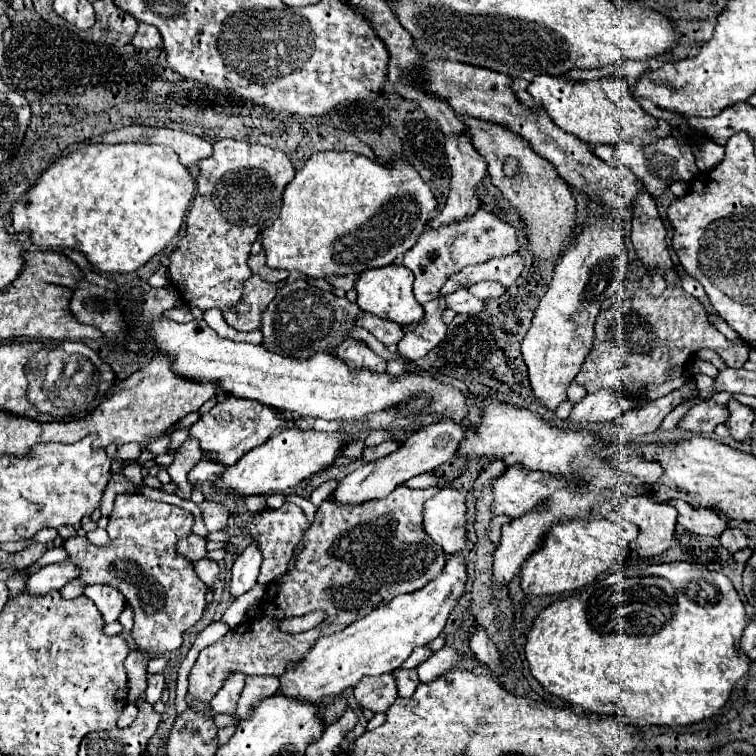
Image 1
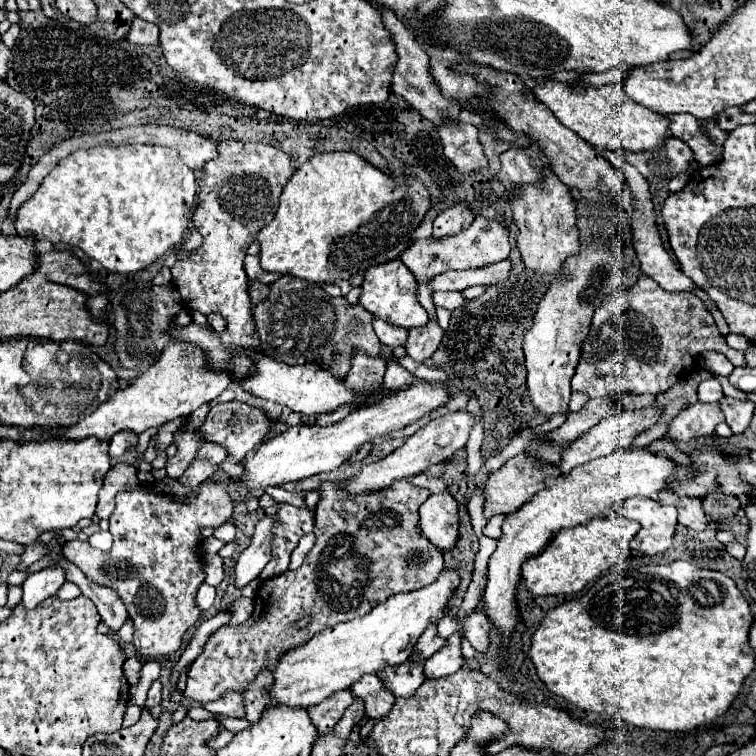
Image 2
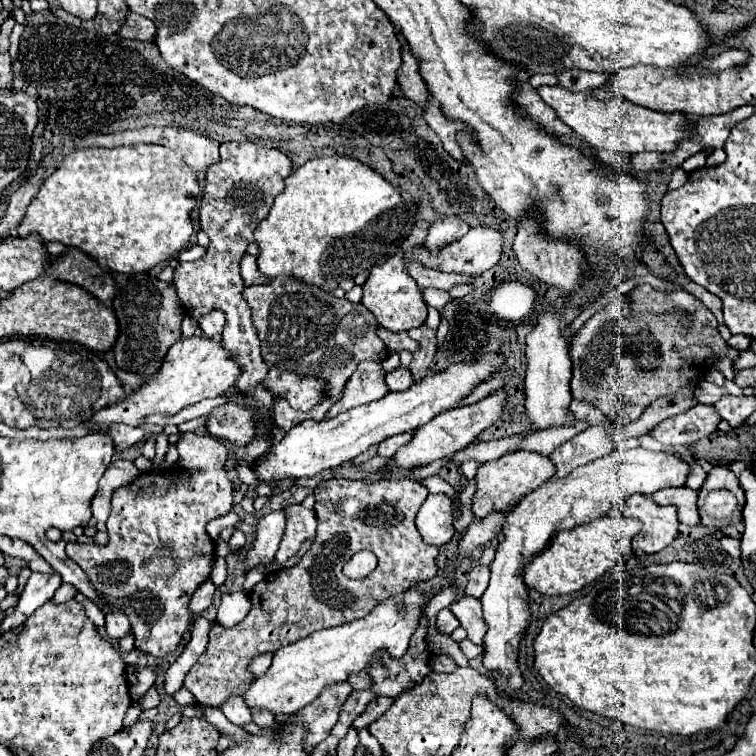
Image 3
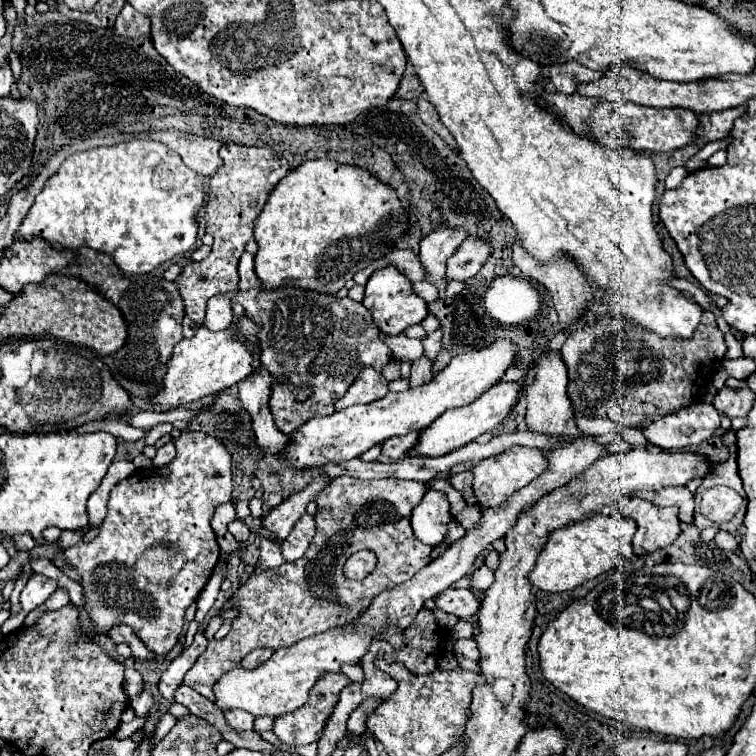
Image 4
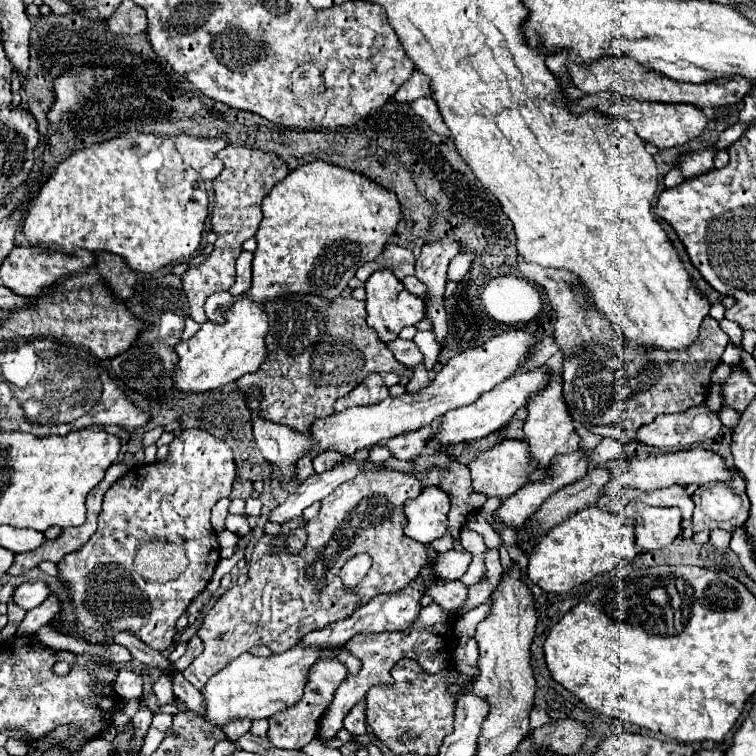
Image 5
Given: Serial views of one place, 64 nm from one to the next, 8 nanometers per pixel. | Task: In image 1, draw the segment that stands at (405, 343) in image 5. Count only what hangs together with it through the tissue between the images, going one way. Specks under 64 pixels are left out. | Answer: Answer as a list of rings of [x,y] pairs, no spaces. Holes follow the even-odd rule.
[[[364,314],[358,324],[364,326],[368,332],[372,332],[384,344],[398,344],[404,338],[402,326],[398,326],[396,322],[388,322],[388,320],[370,316],[370,314]]]

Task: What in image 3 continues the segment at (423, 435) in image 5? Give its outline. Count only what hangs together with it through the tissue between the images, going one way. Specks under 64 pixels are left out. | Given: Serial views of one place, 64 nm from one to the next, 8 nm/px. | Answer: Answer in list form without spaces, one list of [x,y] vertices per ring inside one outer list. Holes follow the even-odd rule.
[[[406,432],[406,434],[398,434],[398,436],[392,436],[388,440],[384,440],[380,446],[378,446],[378,456],[386,456],[386,458],[392,458],[396,454],[398,448],[402,448],[404,444],[408,444],[412,440],[412,432]]]

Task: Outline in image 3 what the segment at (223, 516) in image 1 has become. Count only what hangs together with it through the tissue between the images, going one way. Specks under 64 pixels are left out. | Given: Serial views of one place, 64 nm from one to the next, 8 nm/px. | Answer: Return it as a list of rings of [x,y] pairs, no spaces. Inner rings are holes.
[[[184,432],[178,440],[178,448],[180,468],[144,472],[132,484],[120,486],[112,494],[112,512],[106,520],[108,544],[66,544],[66,556],[86,572],[94,590],[102,596],[102,602],[128,616],[136,648],[152,656],[172,654],[182,640],[182,634],[192,620],[188,610],[190,598],[200,584],[208,580],[214,564],[216,546],[206,532],[206,524],[232,508],[232,482],[228,480],[226,470],[228,450],[216,438],[196,432]]]

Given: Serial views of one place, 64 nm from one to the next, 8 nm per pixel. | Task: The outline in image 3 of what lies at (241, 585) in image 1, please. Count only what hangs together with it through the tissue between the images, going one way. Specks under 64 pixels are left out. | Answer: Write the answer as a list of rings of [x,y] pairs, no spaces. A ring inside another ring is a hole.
[[[286,508],[274,510],[260,518],[258,522],[258,536],[254,542],[254,548],[250,548],[246,558],[246,570],[254,568],[258,562],[268,562],[276,554],[276,548],[280,546],[286,530]]]

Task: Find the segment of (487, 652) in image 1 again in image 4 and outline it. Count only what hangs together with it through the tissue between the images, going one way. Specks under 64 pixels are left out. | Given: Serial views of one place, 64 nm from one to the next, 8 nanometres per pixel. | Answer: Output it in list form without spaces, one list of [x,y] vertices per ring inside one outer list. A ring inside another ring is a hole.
[[[448,588],[436,596],[436,606],[458,618],[468,618],[476,614],[476,610],[480,608],[480,602],[476,600],[476,596],[470,590]]]

